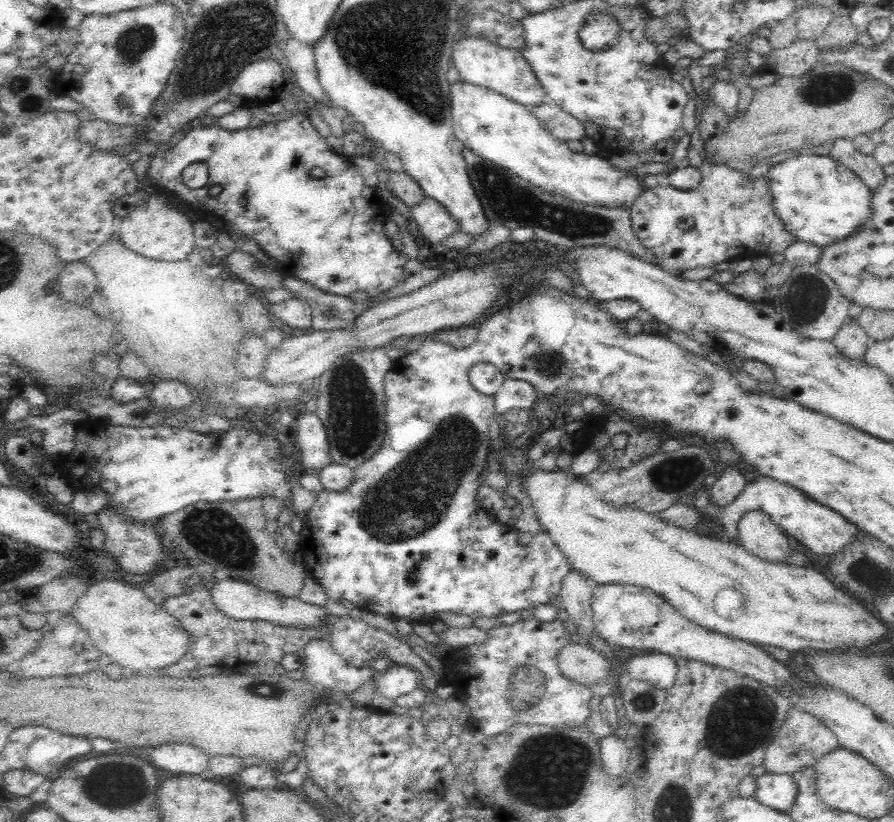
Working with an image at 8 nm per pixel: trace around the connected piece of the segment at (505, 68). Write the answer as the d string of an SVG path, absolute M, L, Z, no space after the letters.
M473 37L460 38L452 48L452 64L458 70L462 81L495 90L506 98L520 105L531 107L547 101L546 93L534 76L530 65L525 61L523 54L512 47L501 47L492 44L488 39Z

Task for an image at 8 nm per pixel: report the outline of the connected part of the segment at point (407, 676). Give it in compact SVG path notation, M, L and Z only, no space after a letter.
M393 664L375 679L375 688L382 696L396 700L420 684L419 674L410 667Z

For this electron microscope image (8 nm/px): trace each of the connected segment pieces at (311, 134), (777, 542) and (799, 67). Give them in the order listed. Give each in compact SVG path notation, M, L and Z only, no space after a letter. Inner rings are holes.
M294 112L290 118L282 120L282 122L270 123L267 126L253 124L246 129L235 132L228 132L217 126L197 128L192 130L192 132L186 132L182 141L173 149L160 151L151 155L153 159L148 169L148 177L150 177L154 186L160 189L160 193L166 193L169 197L178 196L178 198L184 200L186 204L192 206L192 210L198 220L209 223L218 229L219 232L229 233L238 231L242 232L242 234L246 234L250 240L258 244L258 247L260 247L260 250L262 250L264 254L267 254L272 260L275 260L274 267L284 277L300 279L302 282L311 284L328 294L350 297L351 294L356 291L364 291L368 293L369 297L377 297L379 294L387 291L391 286L394 286L402 274L403 266L408 258L404 254L399 255L384 235L382 228L388 220L387 208L383 200L376 193L376 188L366 185L364 178L362 178L349 156L337 153L326 144L326 139L322 138L322 136L316 132L305 113ZM192 163L204 163L206 166L208 164L210 178L208 183L202 188L190 189L182 183L182 171ZM316 167L324 170L324 176L322 176L322 178L310 178L308 172ZM212 186L220 186L221 191L218 196L210 196L210 194L208 194Z
M745 510L737 522L741 545L752 555L768 562L783 562L788 552L788 535L766 513Z
M796 39L795 42L792 42L786 48L772 49L768 55L749 51L747 63L752 68L757 68L766 59L770 59L773 62L774 72L782 77L793 76L794 78L802 78L802 76L810 74L810 70L817 64L819 48L816 44L817 41L814 40Z

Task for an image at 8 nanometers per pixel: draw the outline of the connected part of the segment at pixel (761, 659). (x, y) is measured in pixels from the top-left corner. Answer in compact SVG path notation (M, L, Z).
M600 585L592 592L591 608L593 626L598 630L599 636L612 646L618 644L624 648L644 648L650 652L672 656L674 659L696 660L710 666L720 666L766 683L772 688L776 685L789 687L794 683L804 683L790 675L780 662L770 660L771 657L764 654L758 646L688 621L649 589L635 585Z

